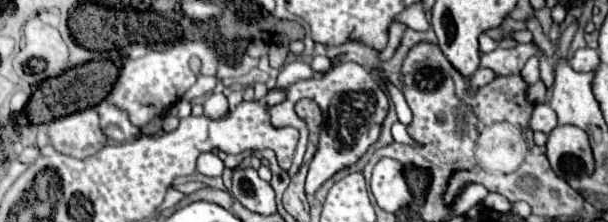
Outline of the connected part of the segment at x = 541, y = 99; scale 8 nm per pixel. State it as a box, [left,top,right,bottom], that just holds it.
[527,80,547,104]

